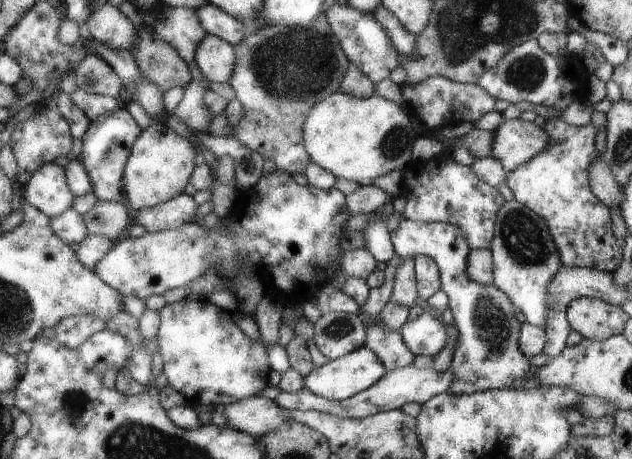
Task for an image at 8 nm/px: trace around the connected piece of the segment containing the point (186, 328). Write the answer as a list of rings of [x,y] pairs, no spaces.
[[[203,298],[196,301],[182,299],[166,303],[159,312],[160,324],[156,333],[157,344],[163,358],[163,374],[167,384],[173,386],[188,404],[203,404],[213,401],[230,404],[247,397],[257,397],[268,382],[271,368],[268,364],[267,348],[255,339],[248,337],[231,319],[231,312],[207,303]]]

